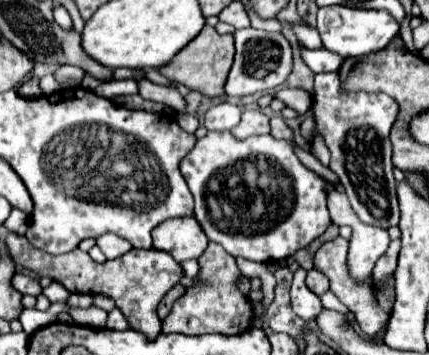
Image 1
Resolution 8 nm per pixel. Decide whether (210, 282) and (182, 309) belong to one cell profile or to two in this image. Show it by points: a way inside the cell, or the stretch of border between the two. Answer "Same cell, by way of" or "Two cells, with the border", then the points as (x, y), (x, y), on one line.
Same cell, by way of (203, 304)

